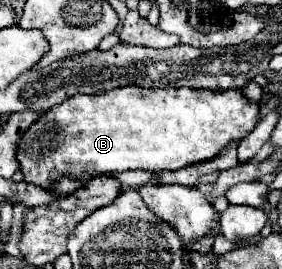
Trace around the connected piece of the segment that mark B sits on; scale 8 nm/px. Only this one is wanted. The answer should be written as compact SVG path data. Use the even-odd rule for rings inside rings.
M136 85L118 87L96 95L74 95L60 105L54 105L38 119L20 139L18 161L24 181L48 187L60 177L92 179L96 173L122 173L128 169L142 171L178 171L186 165L214 159L232 141L240 143L258 125L260 103L246 99L242 89L208 91L188 87L142 89Z

